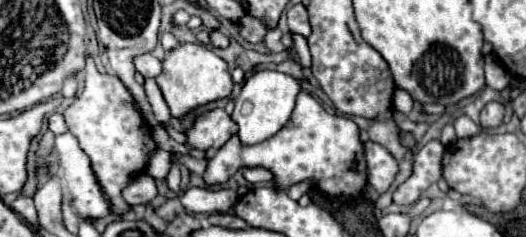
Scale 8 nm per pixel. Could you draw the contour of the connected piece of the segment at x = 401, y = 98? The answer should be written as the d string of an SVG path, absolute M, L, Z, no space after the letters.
M395 90L395 94L393 94L393 108L397 110L397 112L403 112L403 114L409 114L411 112L411 108L413 108L413 100L411 100L411 96L405 92L405 90Z

